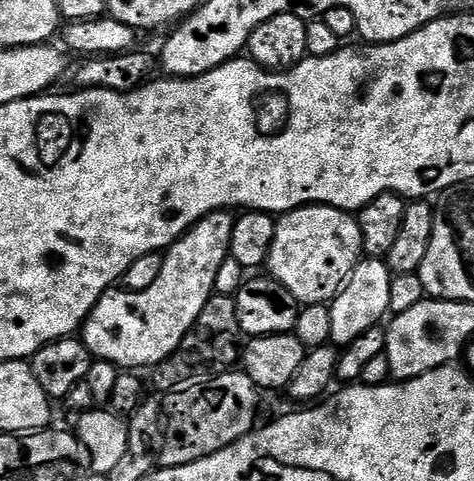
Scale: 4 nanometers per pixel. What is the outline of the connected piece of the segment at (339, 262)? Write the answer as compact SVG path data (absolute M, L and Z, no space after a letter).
M312 205L298 207L296 211L288 211L278 216L273 233L273 245L269 249L265 267L266 270L271 270L268 271L270 278L285 285L285 289L289 289L289 293L293 293L293 297L297 297L300 304L330 304L362 258L364 258L363 242L358 218L354 214L339 211L335 207Z

